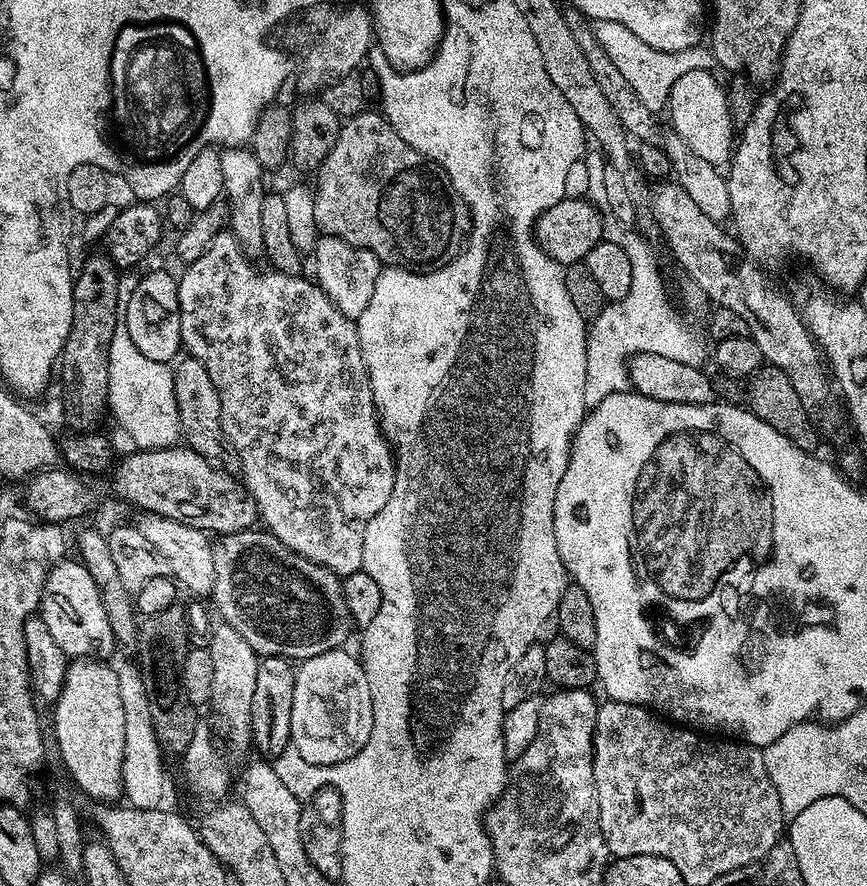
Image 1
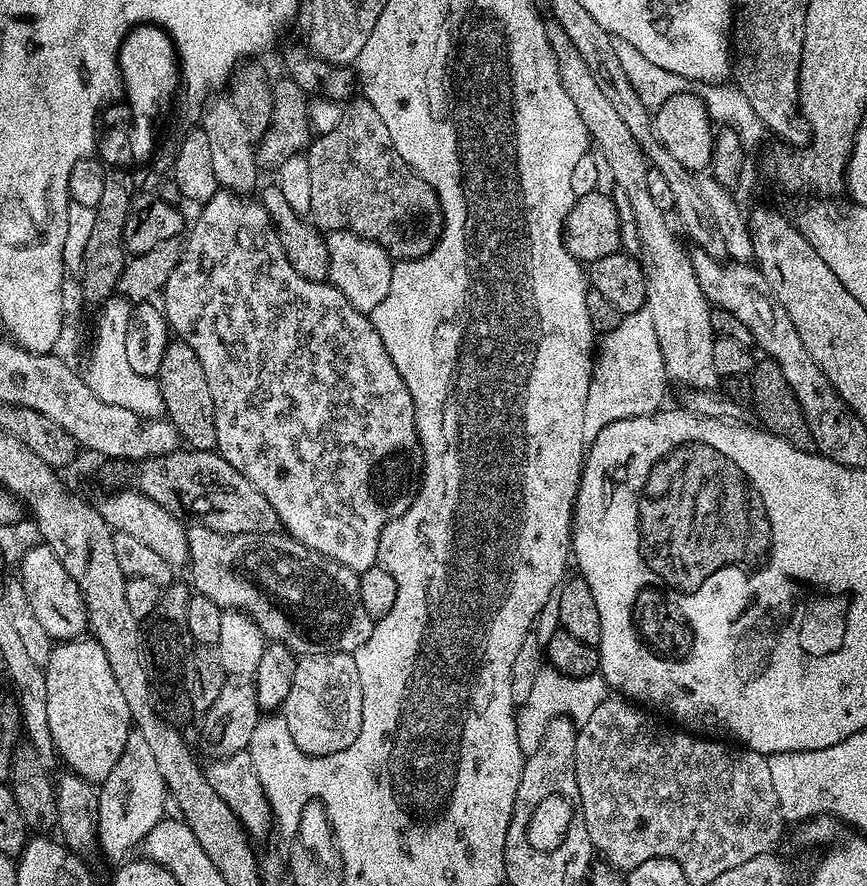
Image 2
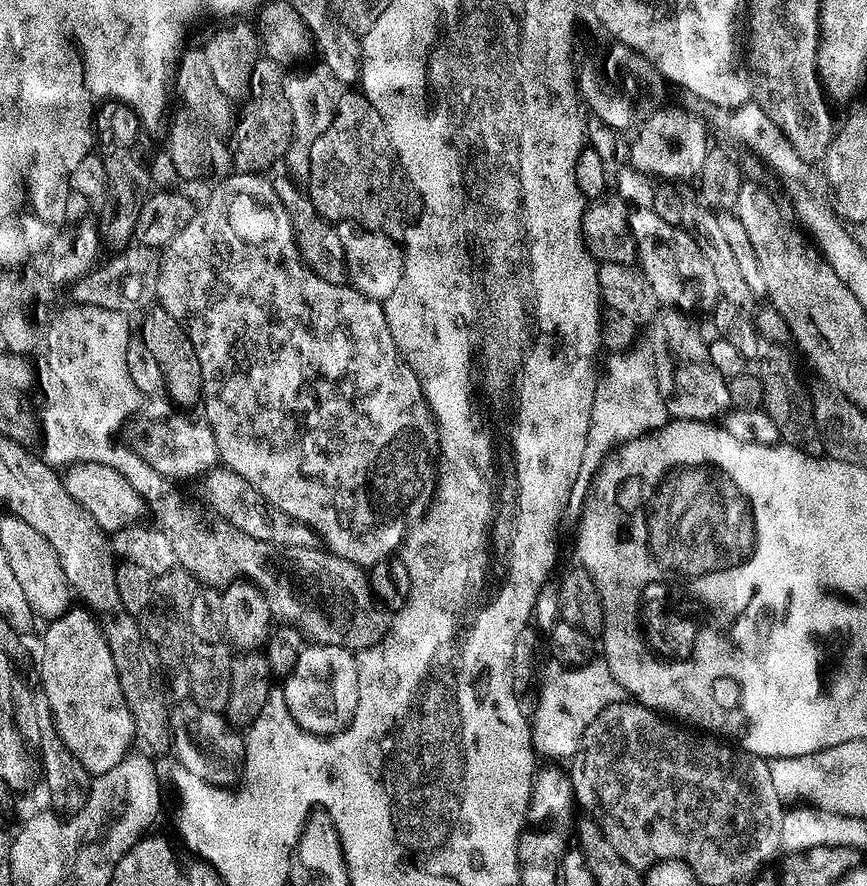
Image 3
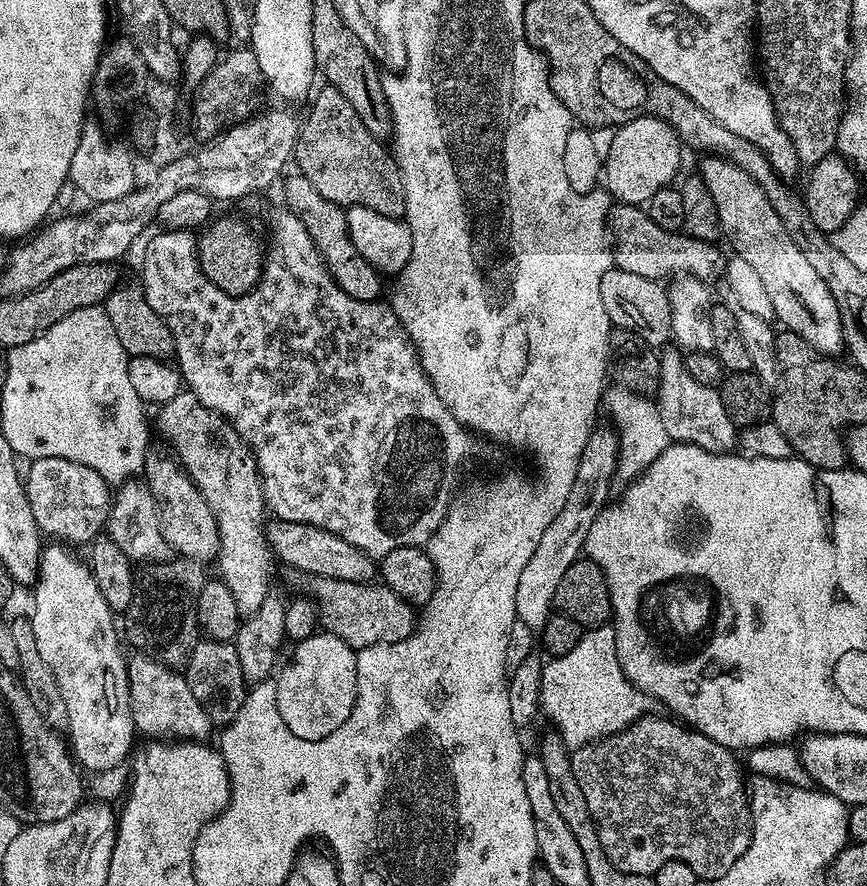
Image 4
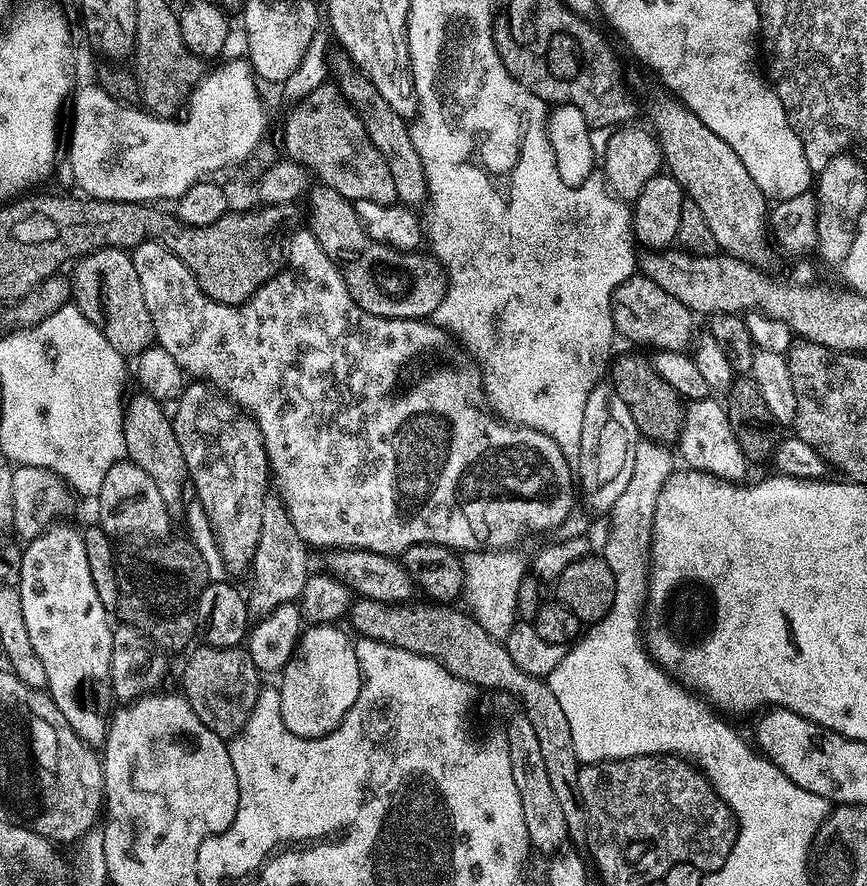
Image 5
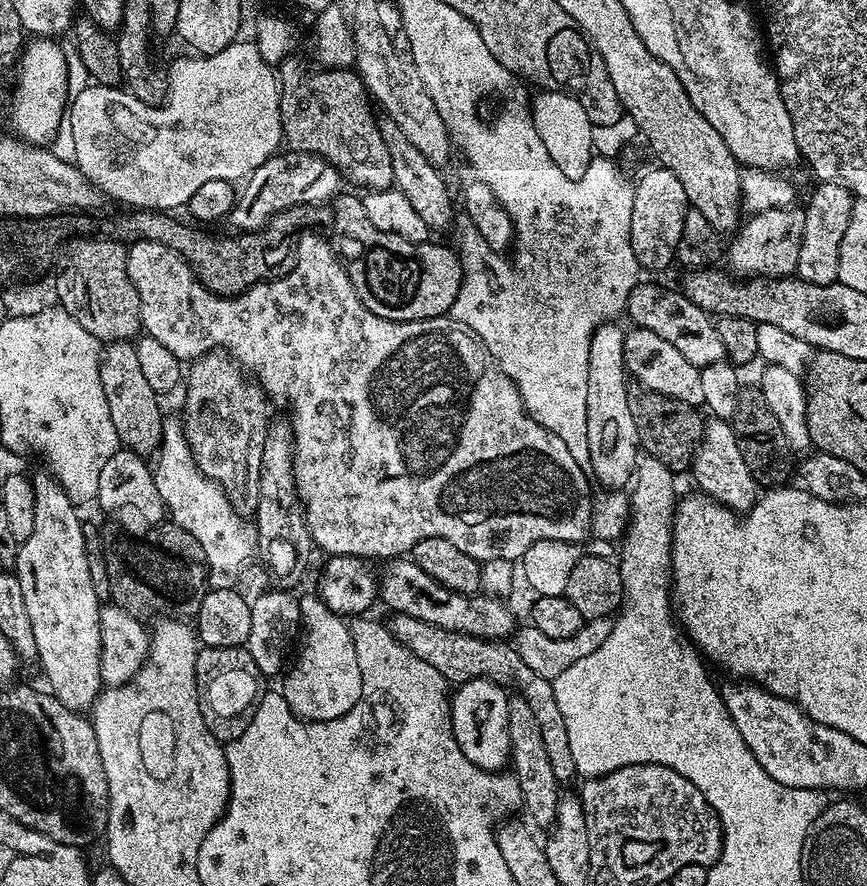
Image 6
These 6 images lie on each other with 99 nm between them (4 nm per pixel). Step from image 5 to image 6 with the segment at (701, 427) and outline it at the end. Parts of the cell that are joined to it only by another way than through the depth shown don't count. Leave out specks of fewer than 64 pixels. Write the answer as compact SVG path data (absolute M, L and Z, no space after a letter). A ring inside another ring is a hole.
M709 419L704 426L704 433L696 454L692 457L690 472L696 475L696 484L701 493L726 505L737 514L749 512L758 499L758 485L746 466L740 449L740 436L733 425L726 420Z

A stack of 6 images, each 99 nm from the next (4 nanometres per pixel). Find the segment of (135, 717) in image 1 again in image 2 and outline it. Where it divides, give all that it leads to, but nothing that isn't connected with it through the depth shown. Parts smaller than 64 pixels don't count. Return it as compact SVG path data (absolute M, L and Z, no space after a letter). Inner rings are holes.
M135 730L129 732L126 738L126 746L122 750L122 758L118 758L118 763L114 765L114 770L110 770L110 774L106 777L104 783L99 785L98 791L100 797L98 844L101 849L104 847L104 852L110 859L120 862L129 855L127 852L135 844L137 847L144 841L146 834L150 834L150 830L154 830L154 826L158 821L165 819L166 816L166 812L164 812L164 796L166 800L164 779L160 771L158 771L154 753L150 751L146 737L140 732Z

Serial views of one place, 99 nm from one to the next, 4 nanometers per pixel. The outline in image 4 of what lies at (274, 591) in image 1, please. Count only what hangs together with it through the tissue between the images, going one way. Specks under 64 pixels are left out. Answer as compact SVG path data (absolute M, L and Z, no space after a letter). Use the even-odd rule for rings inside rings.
M149 451L142 471L148 489L152 491L160 507L162 534L173 553L179 554L183 559L215 561L220 550L218 522L214 522L214 514L210 506L206 506L206 498L202 498L198 486L181 468L180 461L175 455L164 452ZM307 575L301 580L299 591L316 603L316 612L320 615L319 627L342 638L342 642L349 644L353 650L402 642L412 635L418 623L417 613L412 613L415 612L413 605L398 598L398 594L394 594L394 590L387 588L383 582L363 584Z

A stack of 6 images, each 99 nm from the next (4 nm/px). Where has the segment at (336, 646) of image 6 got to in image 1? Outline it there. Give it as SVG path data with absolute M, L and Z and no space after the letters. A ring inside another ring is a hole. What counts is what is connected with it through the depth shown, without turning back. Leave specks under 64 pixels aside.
M335 648L295 665L294 706L290 710L290 744L306 762L330 766L346 762L366 746L374 710L370 686L359 659L344 648Z

